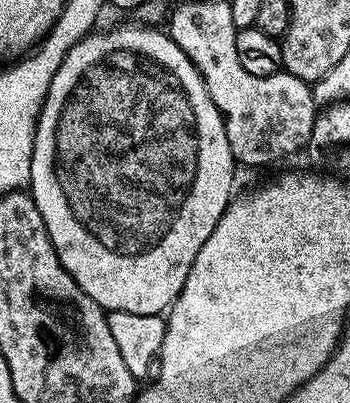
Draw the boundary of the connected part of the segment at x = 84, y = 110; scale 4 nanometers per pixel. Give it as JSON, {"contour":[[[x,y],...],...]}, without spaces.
{"contour":[[[135,22],[130,23],[125,25],[124,28],[111,28],[108,32],[96,30],[90,36],[86,36],[81,42],[77,42],[77,46],[73,46],[69,50],[69,54],[65,54],[65,62],[61,62],[57,74],[53,74],[53,82],[49,86],[46,98],[43,99],[43,107],[39,109],[39,121],[35,124],[35,141],[33,142],[33,162],[31,163],[29,191],[31,197],[35,200],[37,210],[41,210],[41,218],[45,222],[47,233],[53,242],[55,252],[59,255],[59,260],[63,264],[64,270],[75,279],[77,286],[81,286],[81,290],[85,295],[96,300],[99,303],[99,307],[107,312],[125,310],[129,314],[153,314],[157,316],[166,313],[171,305],[174,304],[175,299],[181,294],[181,290],[185,286],[185,278],[189,278],[189,270],[193,266],[193,258],[197,258],[197,250],[201,250],[205,238],[209,238],[209,234],[213,234],[217,222],[223,216],[223,211],[231,203],[233,199],[231,187],[235,184],[237,165],[233,154],[229,150],[229,138],[225,134],[223,115],[217,110],[213,98],[209,98],[209,90],[205,86],[201,74],[195,69],[195,63],[187,57],[185,50],[181,50],[181,46],[177,46],[177,42],[171,40],[170,35],[166,31],[158,32],[160,29],[155,26],[140,26]]]}

